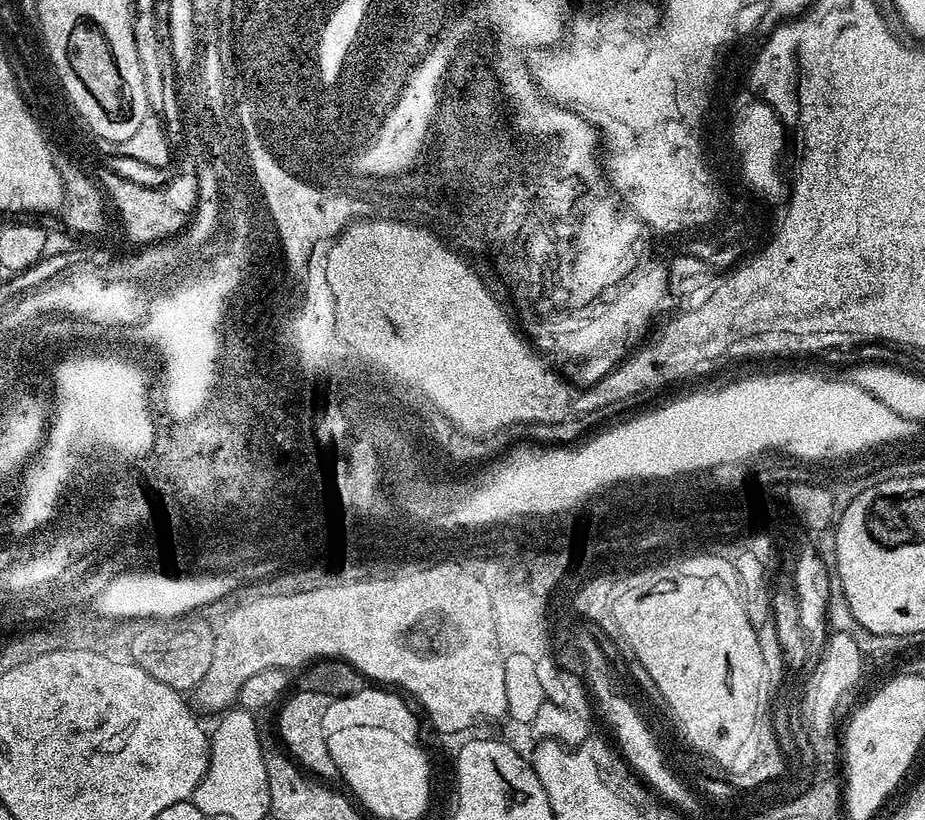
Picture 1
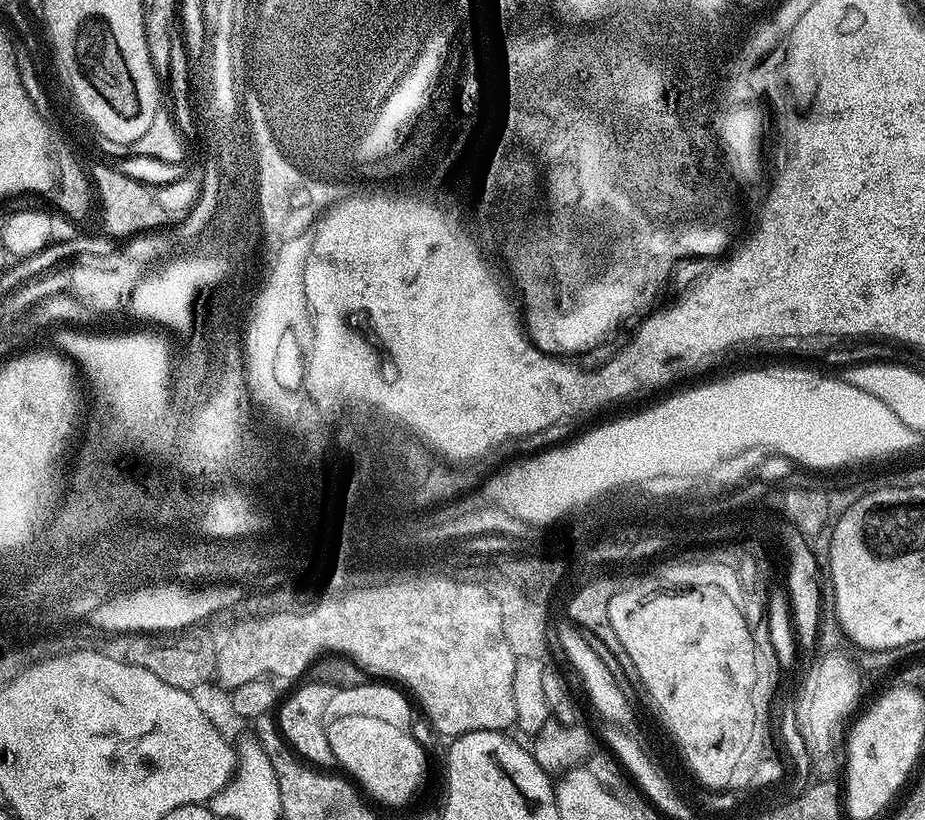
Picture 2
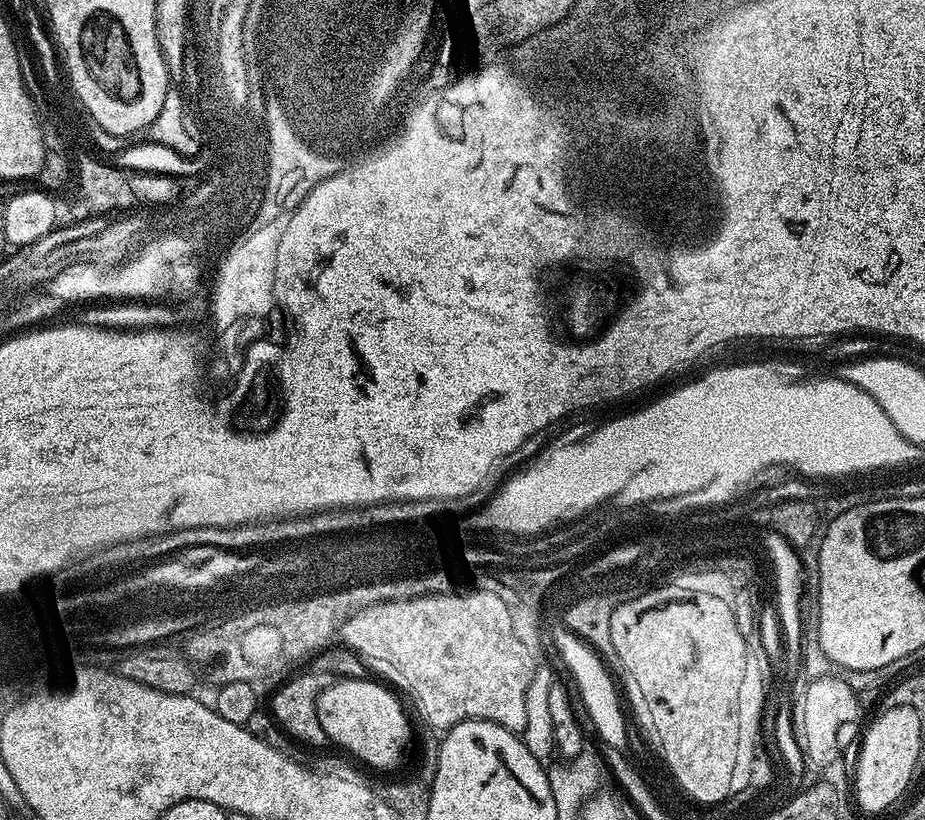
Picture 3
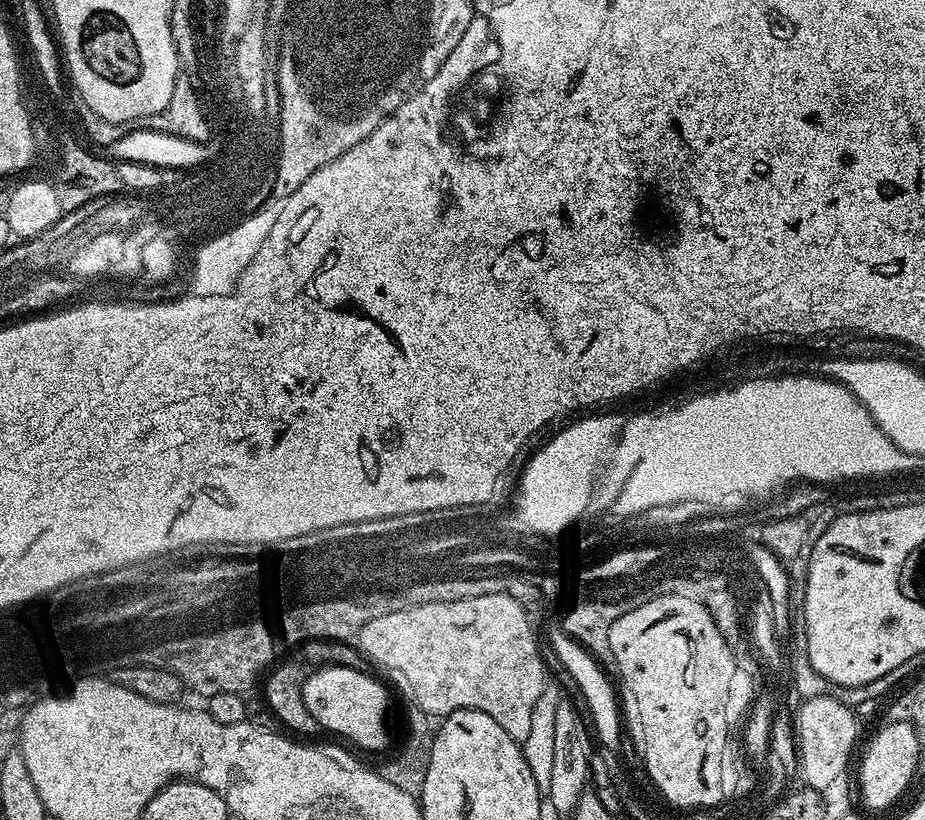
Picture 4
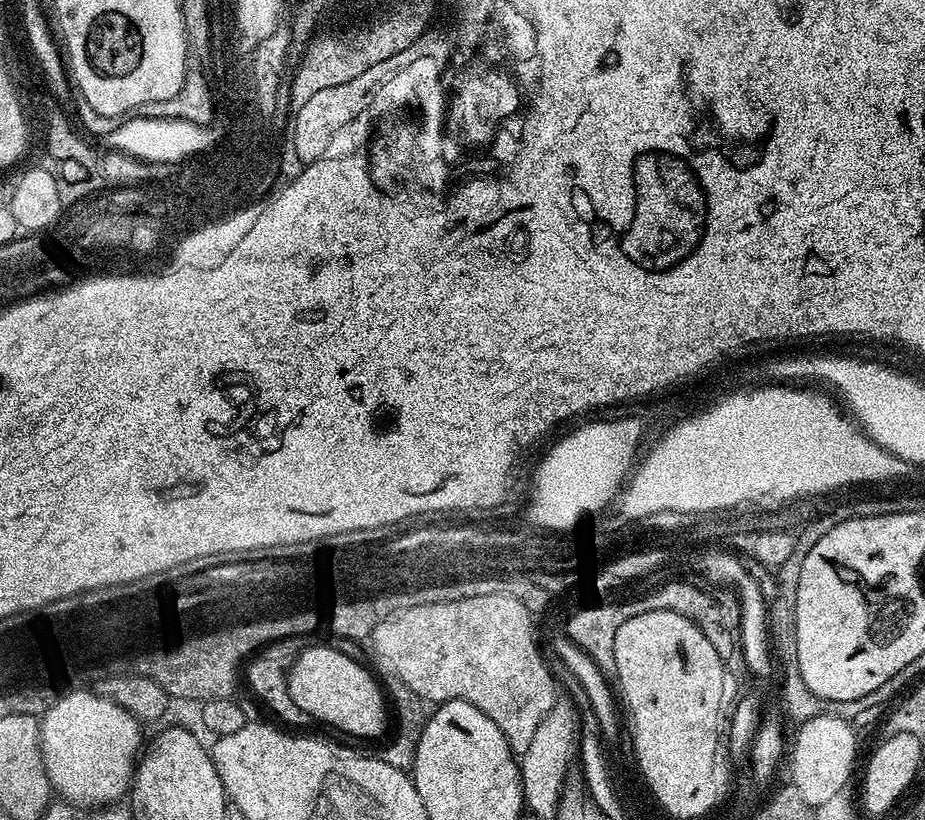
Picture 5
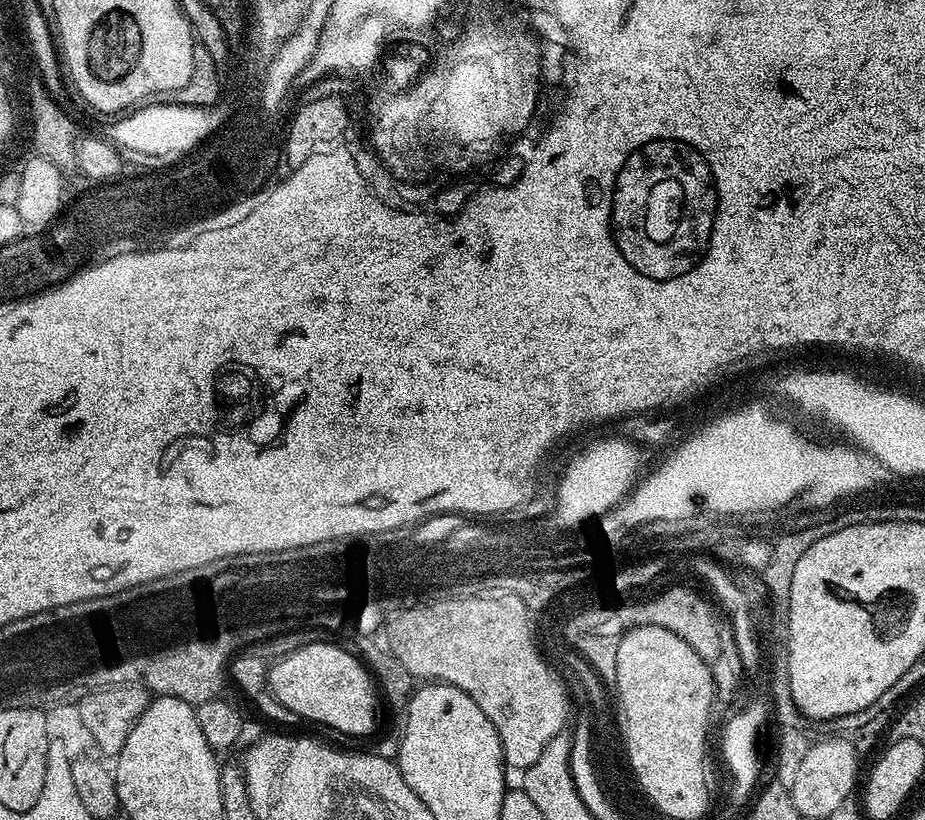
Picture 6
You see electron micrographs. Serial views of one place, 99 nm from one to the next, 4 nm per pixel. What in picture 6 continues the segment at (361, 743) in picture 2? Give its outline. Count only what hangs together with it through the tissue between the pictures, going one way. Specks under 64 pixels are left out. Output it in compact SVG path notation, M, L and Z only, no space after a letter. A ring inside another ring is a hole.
M305 644L298 646L298 660L287 660L283 655L273 664L268 672L268 689L272 692L272 697L278 702L282 702L282 706L289 708L294 715L301 721L313 720L316 724L325 724L328 728L333 728L336 732L345 732L348 736L368 736L376 728L376 696L378 700L378 688L374 683L373 677L370 675L369 669L365 667L359 659L355 660L350 653L344 648L339 648L336 644Z

